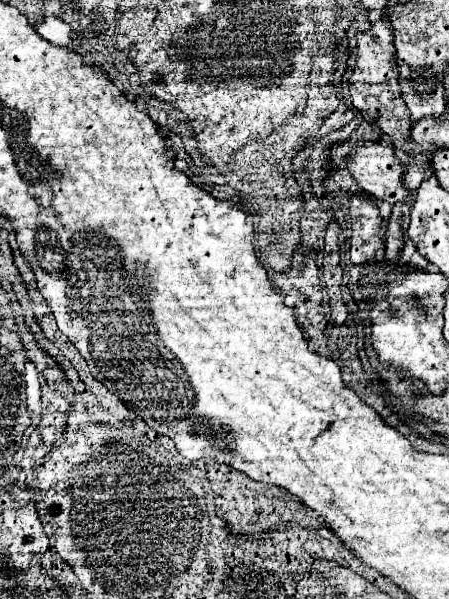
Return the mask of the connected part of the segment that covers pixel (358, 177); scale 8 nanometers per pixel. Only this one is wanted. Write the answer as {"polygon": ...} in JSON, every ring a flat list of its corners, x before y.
{"polygon":[[364,142,352,148,344,158,354,182,380,202,396,204,406,198,402,186,402,164,394,158,394,148,386,148,380,142]]}

